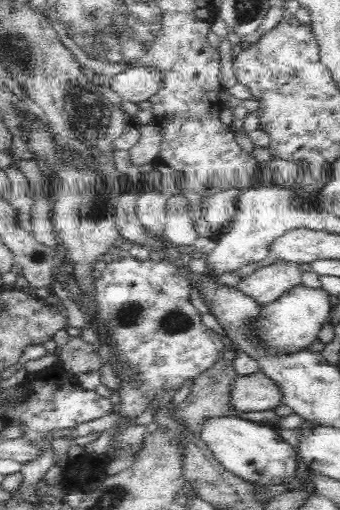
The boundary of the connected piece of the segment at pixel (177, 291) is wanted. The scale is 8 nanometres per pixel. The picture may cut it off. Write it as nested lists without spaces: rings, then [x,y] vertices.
[[[130,256],[116,257],[107,265],[102,276],[93,281],[94,299],[97,313],[102,322],[102,334],[108,336],[106,342],[114,344],[114,358],[120,369],[116,371],[119,387],[114,390],[120,396],[115,410],[121,417],[135,417],[146,411],[153,401],[167,391],[180,391],[189,379],[194,381],[203,374],[220,356],[226,346],[221,337],[200,323],[200,315],[189,300],[190,284],[168,263],[137,261]]]

